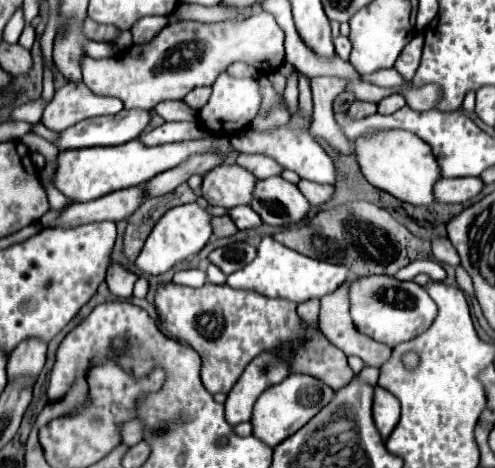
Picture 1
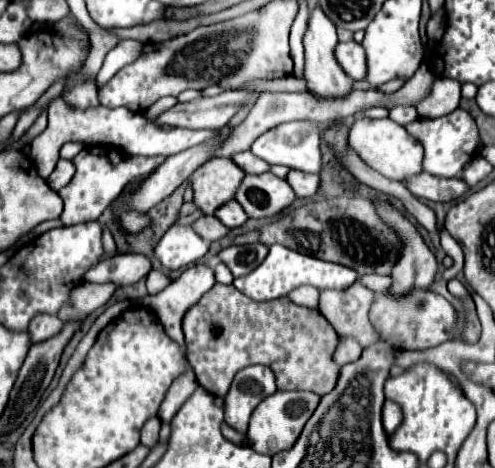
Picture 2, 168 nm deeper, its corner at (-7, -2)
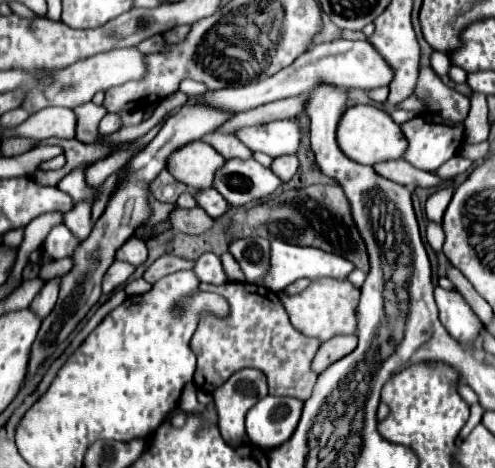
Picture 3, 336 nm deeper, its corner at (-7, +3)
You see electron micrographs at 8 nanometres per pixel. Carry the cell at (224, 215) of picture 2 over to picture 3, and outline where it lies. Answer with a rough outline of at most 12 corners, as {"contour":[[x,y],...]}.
{"contour":[[213,189],[195,193],[197,205],[209,215],[219,217],[229,203]]}

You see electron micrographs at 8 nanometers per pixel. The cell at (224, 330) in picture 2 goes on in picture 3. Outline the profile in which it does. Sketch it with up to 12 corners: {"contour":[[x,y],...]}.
{"contour":[[201,283],[231,305],[191,339],[195,387],[265,373],[269,395],[307,401],[321,343],[291,325],[279,297]]}

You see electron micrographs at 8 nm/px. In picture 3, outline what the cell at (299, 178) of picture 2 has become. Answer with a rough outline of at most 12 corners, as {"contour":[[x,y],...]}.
{"contour":[[295,155],[275,157],[271,171],[289,181],[299,169]]}

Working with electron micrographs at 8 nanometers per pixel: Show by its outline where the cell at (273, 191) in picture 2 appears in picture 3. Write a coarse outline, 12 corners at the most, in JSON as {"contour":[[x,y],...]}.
{"contour":[[227,159],[213,189],[229,205],[271,195],[281,179],[255,159]]}

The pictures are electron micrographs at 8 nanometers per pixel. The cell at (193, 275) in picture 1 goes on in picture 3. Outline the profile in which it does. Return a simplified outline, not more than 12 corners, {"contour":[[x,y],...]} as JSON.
{"contour":[[203,253],[195,261],[197,277],[203,283],[227,283],[221,259]]}

